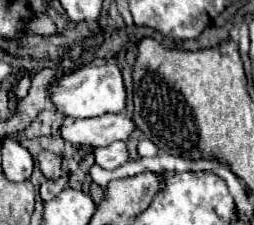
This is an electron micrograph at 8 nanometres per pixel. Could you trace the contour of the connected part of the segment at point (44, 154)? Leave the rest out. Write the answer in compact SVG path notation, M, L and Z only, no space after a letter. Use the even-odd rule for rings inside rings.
M40 151L38 163L40 163L40 171L44 173L46 179L58 179L62 175L62 165L60 165L58 155L54 155L50 151Z

